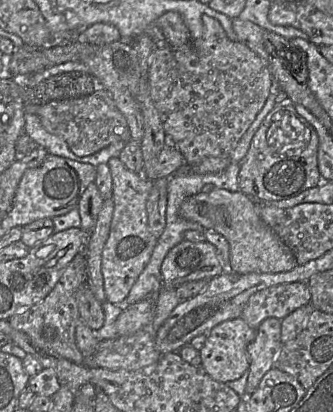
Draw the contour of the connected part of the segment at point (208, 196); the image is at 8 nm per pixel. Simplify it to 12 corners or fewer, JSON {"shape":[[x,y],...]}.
{"shape":[[242,192],[187,197],[182,218],[229,244],[238,274],[298,266]]}

